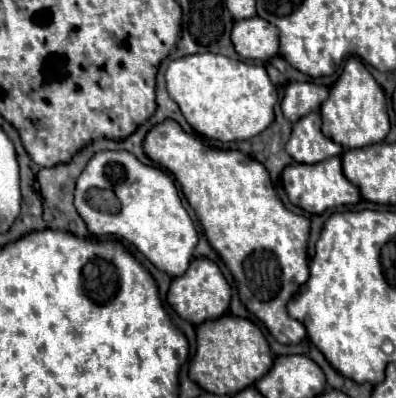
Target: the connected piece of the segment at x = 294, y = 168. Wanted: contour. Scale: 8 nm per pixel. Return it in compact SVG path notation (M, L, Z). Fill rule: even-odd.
M329 157L329 159L325 159L321 163L313 163L313 165L307 165L307 163L287 165L283 171L283 187L293 205L297 205L313 215L319 215L327 209L355 205L361 199L357 185L353 185L353 183L349 183L349 179L345 179L339 157Z

